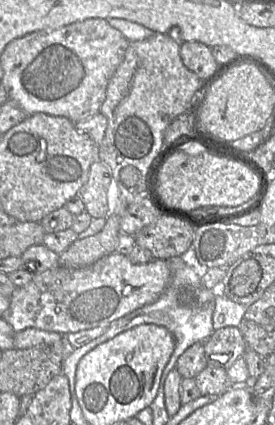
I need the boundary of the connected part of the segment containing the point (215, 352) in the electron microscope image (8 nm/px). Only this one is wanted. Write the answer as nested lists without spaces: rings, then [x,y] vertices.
[[[227,326],[214,330],[213,333],[203,342],[203,346],[207,366],[221,367],[226,370],[234,363],[237,358],[243,356],[247,348],[247,344],[240,329],[233,326]]]

